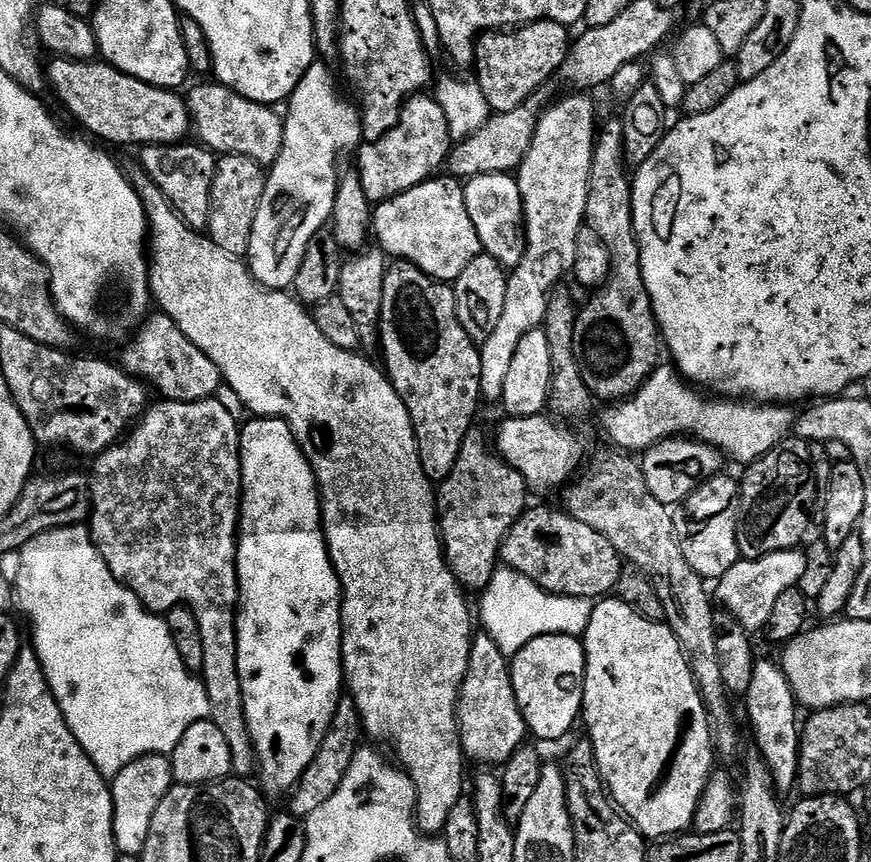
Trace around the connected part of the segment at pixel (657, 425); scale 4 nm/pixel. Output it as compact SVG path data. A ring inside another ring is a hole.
M657 366L651 378L633 396L605 407L608 409L604 412L604 432L620 447L617 449L628 454L643 454L663 440L695 438L747 466L789 439L798 419L797 413L788 409L791 407L780 402L713 398L686 382L675 367L664 367Z

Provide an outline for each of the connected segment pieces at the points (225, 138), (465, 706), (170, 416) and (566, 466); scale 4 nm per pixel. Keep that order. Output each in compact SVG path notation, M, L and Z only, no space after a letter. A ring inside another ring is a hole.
M200 82L200 85L192 93L187 93L186 96L188 113L192 115L195 139L213 153L245 156L253 160L255 164L271 166L278 158L278 154L282 150L282 142L284 141L284 121L281 113L276 113L277 109L275 107L259 104L242 94L238 94L225 84L219 82L211 82L212 84L204 83L208 82Z
M487 634L477 635L472 641L468 675L460 687L458 719L464 755L469 761L477 760L480 766L503 766L519 748L525 747L528 722L515 696L509 657Z
M220 398L199 400L198 402L178 402L177 400L164 400L160 404L153 403L140 417L138 423L125 435L124 439L114 447L95 457L96 464L90 471L92 482L92 514L90 517L90 531L92 540L96 543L96 549L102 554L110 574L119 584L124 584L133 592L144 607L150 612L166 614L172 608L186 607L198 618L198 626L202 626L202 638L206 646L206 658L204 659L204 671L202 679L205 688L208 689L210 706L212 707L211 720L216 723L218 730L226 737L232 755L232 770L237 777L251 777L254 772L254 749L252 739L246 726L246 714L242 702L242 686L238 678L238 642L236 641L236 617L240 602L240 579L236 573L236 542L240 531L240 505L242 503L242 489L244 479L240 469L240 429L236 424L232 412L220 401Z
M548 414L513 416L505 421L496 432L496 440L494 436L495 451L504 457L510 467L524 475L524 480L533 493L548 492L551 488L563 489L573 479L571 476L579 470L580 463L584 460L584 448L580 445L579 438L568 429L571 427L564 422L556 425L557 421Z

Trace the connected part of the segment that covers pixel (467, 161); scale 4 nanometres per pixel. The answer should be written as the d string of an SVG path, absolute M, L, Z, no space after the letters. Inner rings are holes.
M547 87L539 88L522 106L509 112L492 114L477 133L457 143L449 152L446 161L447 171L456 178L471 178L499 172L515 173L534 142L542 110L549 107L548 91Z

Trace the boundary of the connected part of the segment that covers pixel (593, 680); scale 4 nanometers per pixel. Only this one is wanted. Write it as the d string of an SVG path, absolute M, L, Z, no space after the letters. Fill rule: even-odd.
M604 598L593 607L592 617L582 634L582 641L585 650L585 684L584 684L584 705L582 720L588 723L588 732L592 752L596 756L596 764L603 764L602 771L607 782L604 783L608 795L616 803L617 808L631 820L634 827L649 841L659 842L667 840L670 836L681 835L693 827L696 811L700 806L700 800L708 786L714 769L717 767L718 753L716 741L712 731L712 721L708 719L708 707L704 705L704 699L700 688L696 685L696 679L692 673L692 665L689 664L684 648L680 640L672 633L667 623L659 620L647 620L641 612L631 608L625 600L619 598Z

